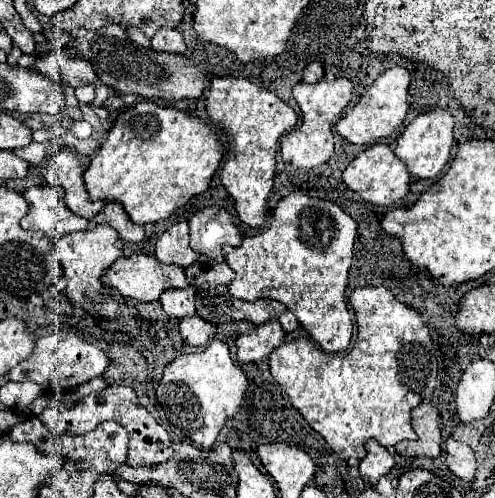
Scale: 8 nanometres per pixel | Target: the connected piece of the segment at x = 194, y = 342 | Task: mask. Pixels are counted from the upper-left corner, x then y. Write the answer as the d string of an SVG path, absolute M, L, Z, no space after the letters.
M197 314L195 316L187 316L187 318L181 318L179 330L181 330L183 340L189 346L205 346L213 338L213 334L215 334L213 324L211 322L205 322Z

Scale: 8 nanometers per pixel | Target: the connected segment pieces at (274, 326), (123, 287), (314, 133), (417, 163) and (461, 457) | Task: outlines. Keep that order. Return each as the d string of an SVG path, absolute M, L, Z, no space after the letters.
M269 320L257 326L253 332L237 338L237 360L243 364L243 362L255 362L261 358L269 358L269 354L277 346L281 346L283 340L285 340L285 332L279 320Z
M133 254L131 258L119 258L111 264L107 274L103 274L103 284L115 288L125 298L135 298L139 302L153 302L159 300L161 292L169 288L185 288L189 286L185 272L181 266L175 264L161 264L155 256L147 254Z
M321 80L317 84L299 82L293 88L293 98L301 110L301 124L281 140L283 162L293 164L295 168L311 170L319 164L325 164L333 156L333 124L339 120L343 108L351 102L351 90L351 80Z
M431 110L413 118L395 144L395 154L407 164L407 170L413 178L435 178L441 174L443 166L449 160L453 146L453 116L447 110Z
M447 438L445 440L445 452L447 452L447 458L445 458L445 464L447 468L461 480L467 480L471 482L475 478L475 456L473 456L473 450L453 438Z

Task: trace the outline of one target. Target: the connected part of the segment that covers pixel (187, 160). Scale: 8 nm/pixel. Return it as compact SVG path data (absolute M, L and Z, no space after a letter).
M137 102L123 110L109 130L105 142L93 156L85 170L85 186L93 200L117 200L125 206L129 218L135 224L153 224L169 218L177 208L185 206L193 196L205 192L211 184L213 174L223 158L223 142L219 136L197 116L189 116L173 106L159 106L155 102Z

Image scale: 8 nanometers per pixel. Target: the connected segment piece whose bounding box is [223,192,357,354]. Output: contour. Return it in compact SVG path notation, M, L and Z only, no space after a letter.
M291 192L289 196L281 198L275 212L271 226L259 234L245 238L241 246L225 246L223 256L225 262L235 272L235 280L229 284L229 294L237 300L255 302L261 298L279 300L295 314L299 324L309 332L309 336L327 352L339 354L345 352L351 344L353 324L345 304L345 288L353 258L353 242L355 242L355 220L343 212L337 204L313 196L305 196L301 192Z

